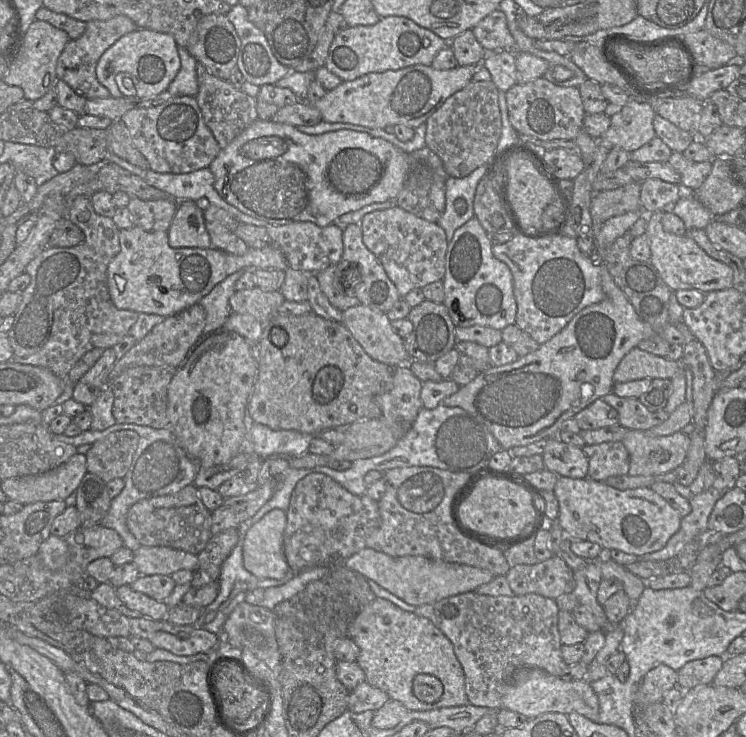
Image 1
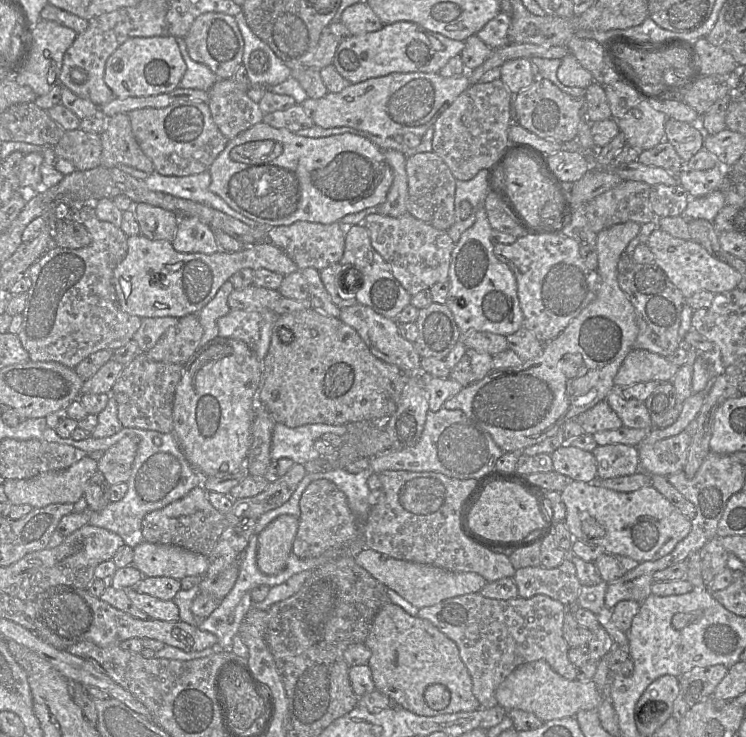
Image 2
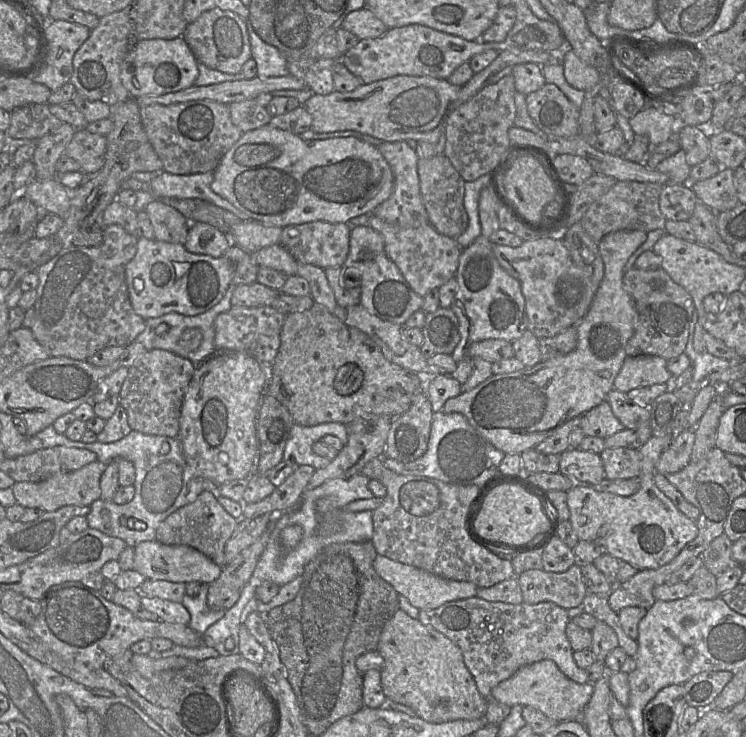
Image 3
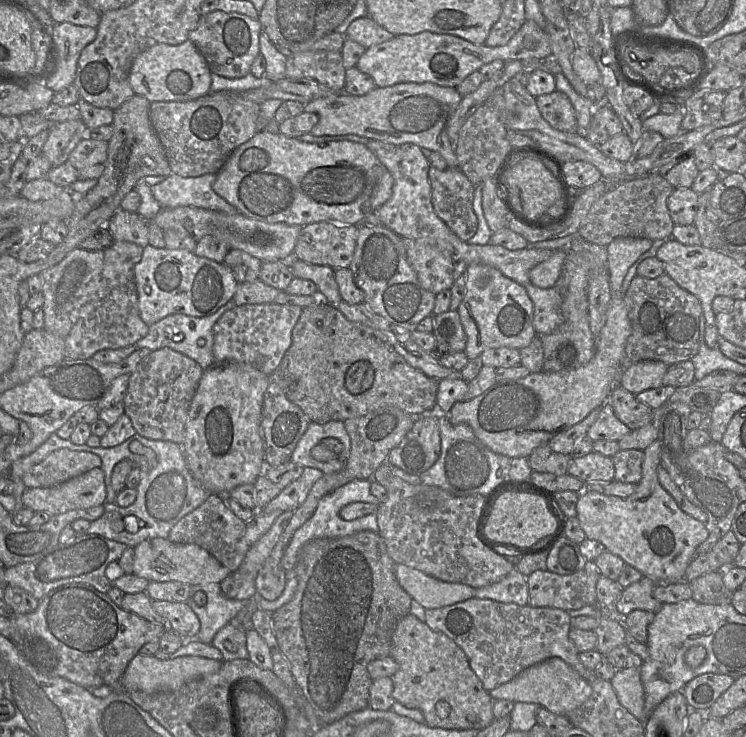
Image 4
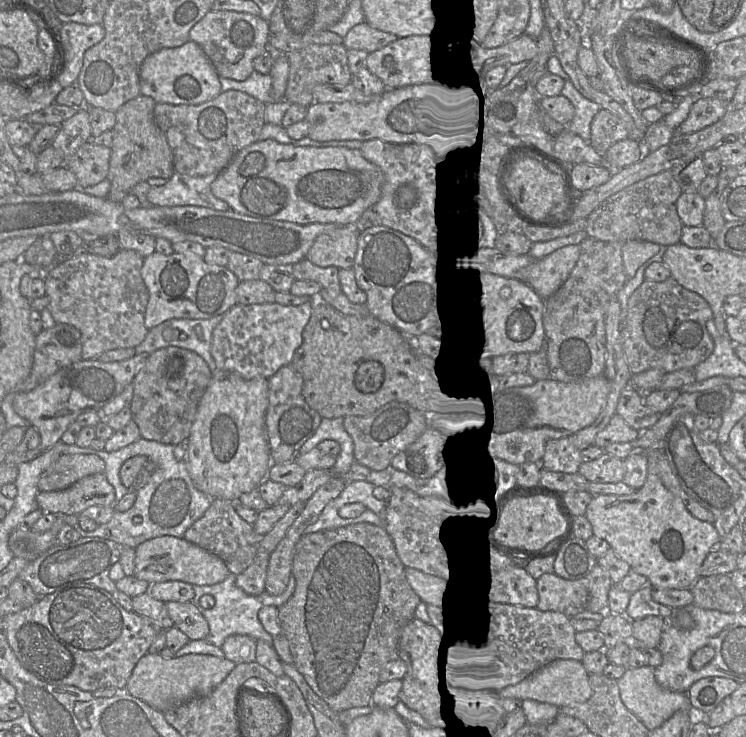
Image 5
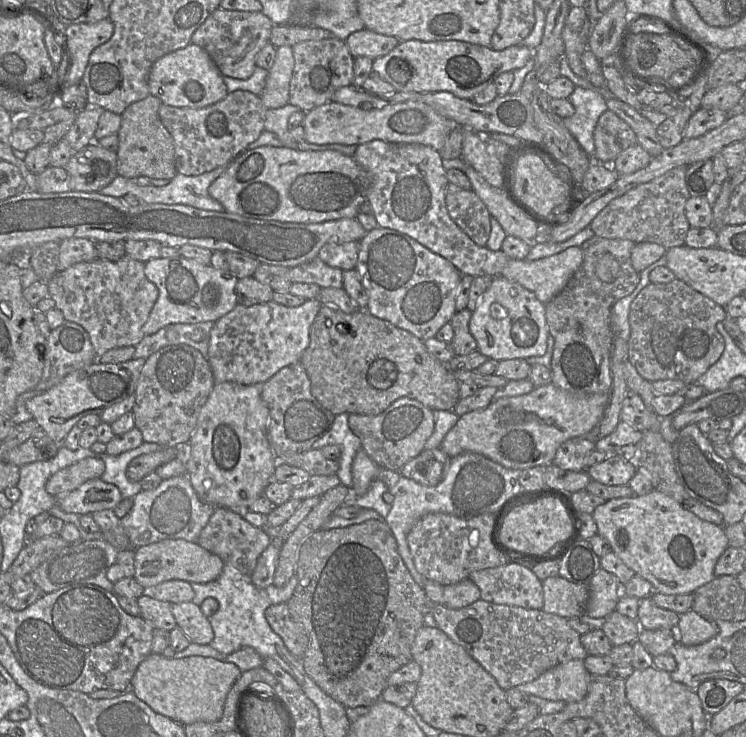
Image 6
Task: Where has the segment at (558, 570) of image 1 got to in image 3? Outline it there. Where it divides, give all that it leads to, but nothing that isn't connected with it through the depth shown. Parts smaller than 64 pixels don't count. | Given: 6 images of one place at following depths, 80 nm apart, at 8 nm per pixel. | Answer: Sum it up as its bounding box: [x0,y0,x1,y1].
[517,561,588,610]

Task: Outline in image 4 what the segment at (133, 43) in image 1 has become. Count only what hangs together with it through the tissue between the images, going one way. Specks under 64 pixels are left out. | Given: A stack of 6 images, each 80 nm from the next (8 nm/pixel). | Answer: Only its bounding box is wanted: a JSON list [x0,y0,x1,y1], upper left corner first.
[129,40,211,102]

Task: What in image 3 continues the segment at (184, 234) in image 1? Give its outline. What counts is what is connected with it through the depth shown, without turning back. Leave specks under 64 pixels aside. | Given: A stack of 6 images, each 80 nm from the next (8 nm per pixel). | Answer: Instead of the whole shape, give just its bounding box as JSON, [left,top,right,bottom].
[184,222,231,257]

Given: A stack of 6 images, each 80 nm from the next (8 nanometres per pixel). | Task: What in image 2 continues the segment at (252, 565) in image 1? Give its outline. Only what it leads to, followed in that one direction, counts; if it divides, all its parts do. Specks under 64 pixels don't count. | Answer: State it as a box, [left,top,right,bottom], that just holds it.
[257,514,299,575]

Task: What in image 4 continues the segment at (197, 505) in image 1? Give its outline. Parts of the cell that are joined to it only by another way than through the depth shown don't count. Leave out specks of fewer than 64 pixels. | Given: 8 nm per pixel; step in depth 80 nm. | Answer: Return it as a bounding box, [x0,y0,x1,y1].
[168,493,249,573]

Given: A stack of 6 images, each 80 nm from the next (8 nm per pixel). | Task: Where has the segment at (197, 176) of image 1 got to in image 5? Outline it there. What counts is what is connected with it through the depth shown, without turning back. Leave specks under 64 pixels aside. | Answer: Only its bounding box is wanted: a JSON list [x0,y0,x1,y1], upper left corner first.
[147,172,229,211]

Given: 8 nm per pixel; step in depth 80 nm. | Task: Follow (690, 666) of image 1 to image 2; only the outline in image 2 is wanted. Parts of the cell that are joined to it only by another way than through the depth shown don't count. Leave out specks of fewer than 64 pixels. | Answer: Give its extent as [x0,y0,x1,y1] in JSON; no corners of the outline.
[679,664,728,707]

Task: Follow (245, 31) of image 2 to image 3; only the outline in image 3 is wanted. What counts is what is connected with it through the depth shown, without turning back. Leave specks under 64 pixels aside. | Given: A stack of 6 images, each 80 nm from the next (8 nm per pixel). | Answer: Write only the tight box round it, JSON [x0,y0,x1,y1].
[245,18,289,78]

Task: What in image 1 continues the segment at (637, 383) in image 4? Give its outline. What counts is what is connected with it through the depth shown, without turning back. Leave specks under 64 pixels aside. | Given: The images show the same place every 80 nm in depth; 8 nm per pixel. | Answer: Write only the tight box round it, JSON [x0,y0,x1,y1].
[613,346,680,383]

